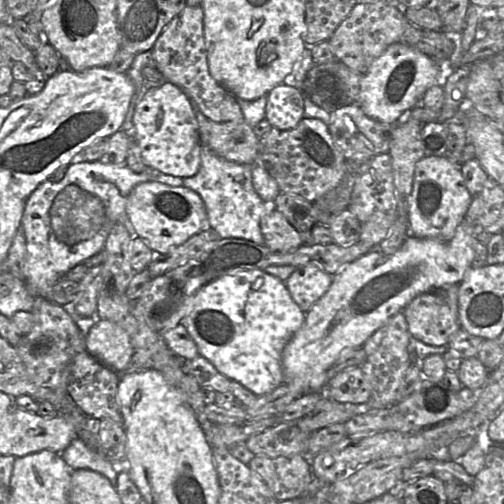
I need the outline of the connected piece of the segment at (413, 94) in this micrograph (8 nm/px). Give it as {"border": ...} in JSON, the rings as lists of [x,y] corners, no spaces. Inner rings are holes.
{"border":[[[402,43],[389,45],[361,77],[357,104],[367,116],[377,121],[396,122],[406,110],[421,102],[430,87],[445,85],[447,77],[439,71],[438,61]]]}

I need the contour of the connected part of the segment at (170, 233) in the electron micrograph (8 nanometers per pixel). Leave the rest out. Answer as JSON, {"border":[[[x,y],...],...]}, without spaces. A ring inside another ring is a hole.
{"border":[[[157,181],[143,182],[133,188],[127,198],[126,214],[136,236],[157,254],[166,254],[208,228],[205,204],[199,194],[184,186],[174,187]]]}

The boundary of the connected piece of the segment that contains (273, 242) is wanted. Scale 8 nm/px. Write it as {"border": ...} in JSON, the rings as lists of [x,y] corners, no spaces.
{"border":[[[273,209],[260,221],[264,245],[274,252],[294,251],[305,245],[285,216],[277,209]]]}

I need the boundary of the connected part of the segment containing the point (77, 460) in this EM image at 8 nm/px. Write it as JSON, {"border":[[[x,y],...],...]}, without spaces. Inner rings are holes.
{"border":[[[81,439],[71,441],[61,456],[71,470],[90,469],[105,476],[116,488],[117,472],[101,451],[89,448]]]}

